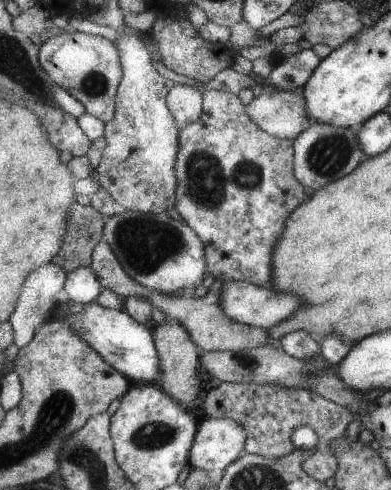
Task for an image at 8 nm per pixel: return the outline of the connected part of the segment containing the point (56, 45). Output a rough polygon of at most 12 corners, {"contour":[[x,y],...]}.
{"contour":[[70,30],[40,46],[47,74],[87,113],[115,118],[117,45]]}

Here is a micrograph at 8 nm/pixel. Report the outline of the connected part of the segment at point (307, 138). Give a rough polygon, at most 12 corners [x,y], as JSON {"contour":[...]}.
{"contour":[[316,122],[295,139],[295,176],[315,191],[365,159],[356,128]]}

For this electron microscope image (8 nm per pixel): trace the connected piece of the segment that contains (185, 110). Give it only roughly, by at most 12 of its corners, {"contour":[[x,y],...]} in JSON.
{"contour":[[173,86],[167,96],[180,131],[201,120],[204,93]]}

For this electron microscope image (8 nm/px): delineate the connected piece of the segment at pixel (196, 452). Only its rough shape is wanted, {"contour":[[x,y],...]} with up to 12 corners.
{"contour":[[203,418],[191,469],[222,470],[246,450],[247,428]]}

